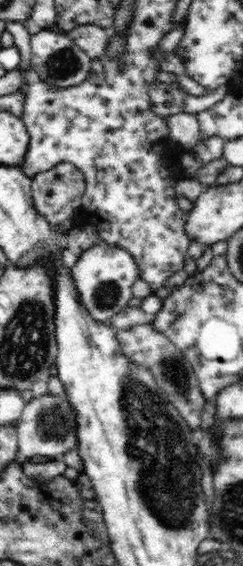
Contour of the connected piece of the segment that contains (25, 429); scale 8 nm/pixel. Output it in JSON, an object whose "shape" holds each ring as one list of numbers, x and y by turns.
{"shape":[[49,392,39,397,32,397,23,408,17,424,18,453,16,462,24,463,33,456,48,457,50,460,62,459,69,451,78,448,78,421,76,413,66,394,54,396]]}

